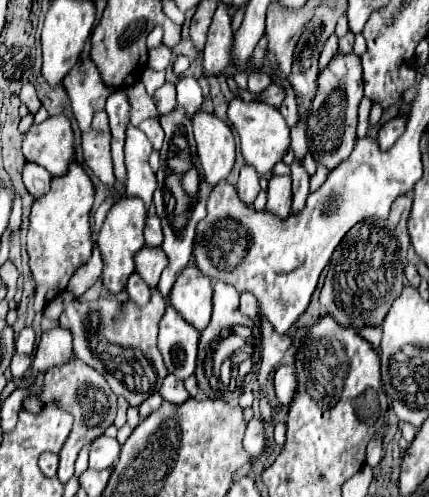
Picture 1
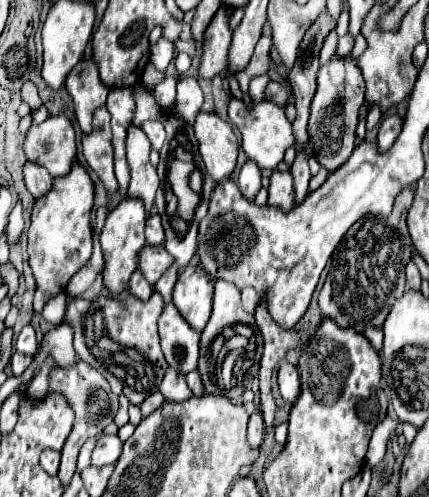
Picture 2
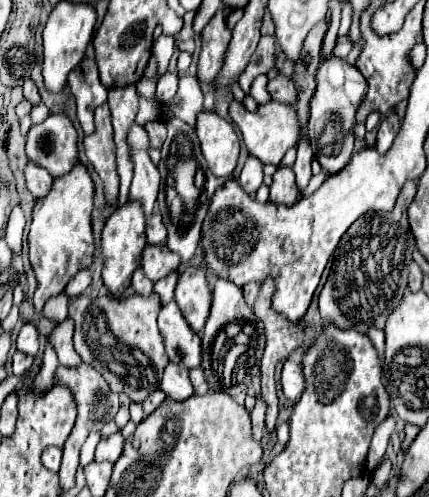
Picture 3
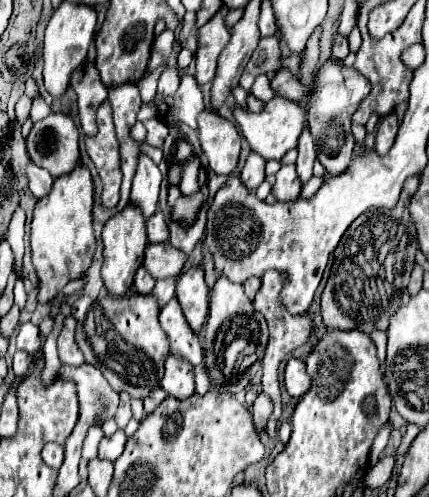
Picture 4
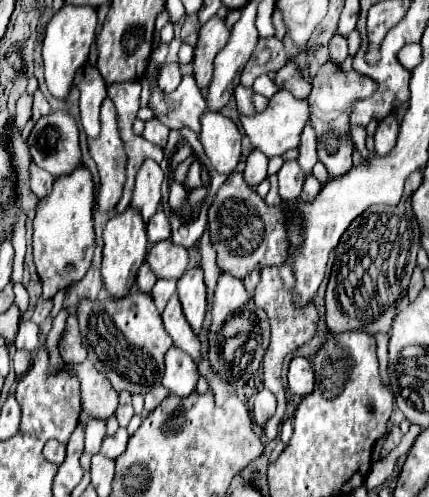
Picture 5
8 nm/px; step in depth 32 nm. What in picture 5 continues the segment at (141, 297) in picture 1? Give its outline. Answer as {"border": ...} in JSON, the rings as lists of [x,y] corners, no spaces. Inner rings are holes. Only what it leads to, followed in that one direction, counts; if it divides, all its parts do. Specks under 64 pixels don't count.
{"border":[[[142,264],[140,270],[138,270],[138,276],[136,276],[136,286],[140,292],[150,292],[152,286],[156,284],[156,276],[152,276],[148,264]]]}

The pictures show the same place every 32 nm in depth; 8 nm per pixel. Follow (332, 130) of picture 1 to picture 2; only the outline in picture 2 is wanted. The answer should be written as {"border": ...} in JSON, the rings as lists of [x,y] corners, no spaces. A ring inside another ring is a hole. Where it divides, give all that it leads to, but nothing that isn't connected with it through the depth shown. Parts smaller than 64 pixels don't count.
{"border":[[[332,56],[318,72],[318,90],[312,98],[312,110],[308,120],[308,136],[312,156],[328,170],[334,172],[344,164],[356,146],[356,124],[358,108],[364,102],[364,78],[356,58]]]}

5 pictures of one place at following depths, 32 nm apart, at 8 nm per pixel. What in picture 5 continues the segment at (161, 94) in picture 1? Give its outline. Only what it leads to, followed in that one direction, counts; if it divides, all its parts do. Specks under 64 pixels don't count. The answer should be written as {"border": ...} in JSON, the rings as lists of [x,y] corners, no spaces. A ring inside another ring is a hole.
{"border":[[[178,62],[164,64],[162,70],[160,70],[160,76],[158,76],[158,88],[162,92],[174,92],[178,88],[180,80],[182,80],[182,74],[180,74],[180,68],[178,68]]]}

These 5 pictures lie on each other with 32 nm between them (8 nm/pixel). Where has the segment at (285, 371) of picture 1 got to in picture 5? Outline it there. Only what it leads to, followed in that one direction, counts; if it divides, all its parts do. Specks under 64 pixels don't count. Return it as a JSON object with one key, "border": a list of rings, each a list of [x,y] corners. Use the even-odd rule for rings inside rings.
{"border":[[[292,358],[290,366],[288,366],[288,390],[294,396],[306,396],[312,392],[314,386],[314,374],[310,370],[310,362],[308,358]]]}

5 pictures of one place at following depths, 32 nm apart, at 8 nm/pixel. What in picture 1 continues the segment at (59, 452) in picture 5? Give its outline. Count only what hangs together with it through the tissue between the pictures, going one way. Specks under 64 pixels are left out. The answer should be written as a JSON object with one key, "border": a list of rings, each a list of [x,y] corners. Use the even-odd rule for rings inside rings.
{"border":[[[50,452],[42,454],[42,456],[40,456],[38,466],[40,466],[40,470],[44,472],[44,476],[48,476],[48,478],[56,476],[56,468],[58,468],[58,454],[50,454]]]}

